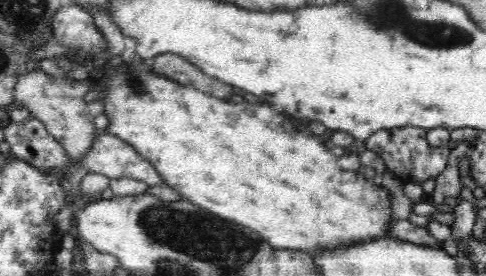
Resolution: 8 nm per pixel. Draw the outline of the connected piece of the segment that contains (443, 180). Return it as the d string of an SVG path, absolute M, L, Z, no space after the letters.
M457 144L451 146L447 167L435 179L436 186L432 193L433 203L443 205L446 202L453 202L461 194L462 184L459 179L459 159L463 157L466 151L470 151L466 145Z

